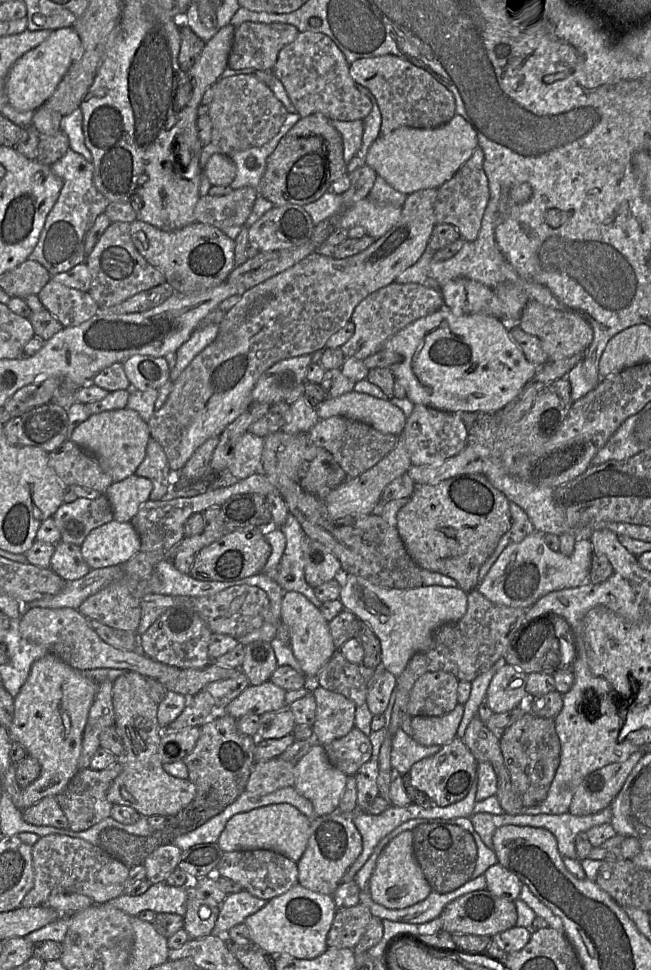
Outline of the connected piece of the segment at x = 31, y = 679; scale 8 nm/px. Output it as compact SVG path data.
M51 653L33 663L27 680L14 697L14 716L8 729L11 740L20 743L28 756L35 758L41 767L39 777L22 790L23 810L45 797L59 794L78 772L83 732L97 692L97 684L84 672L71 667Z

